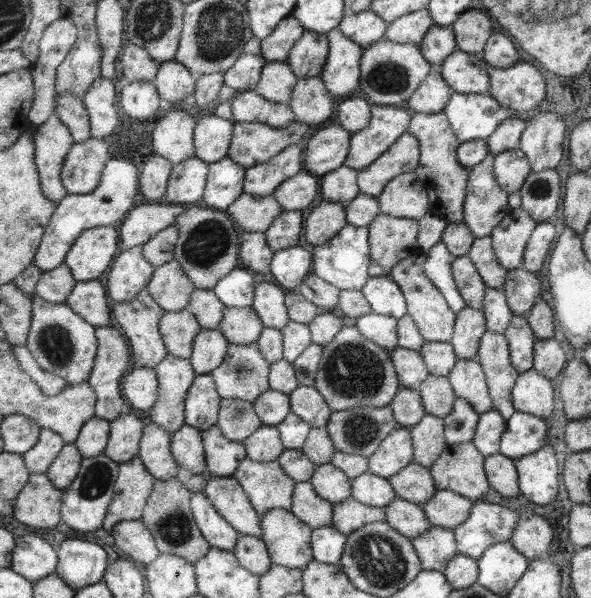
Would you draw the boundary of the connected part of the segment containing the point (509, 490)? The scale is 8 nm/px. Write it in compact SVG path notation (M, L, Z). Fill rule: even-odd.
M498 452L483 459L487 483L502 497L510 498L519 494L515 470L514 460Z

